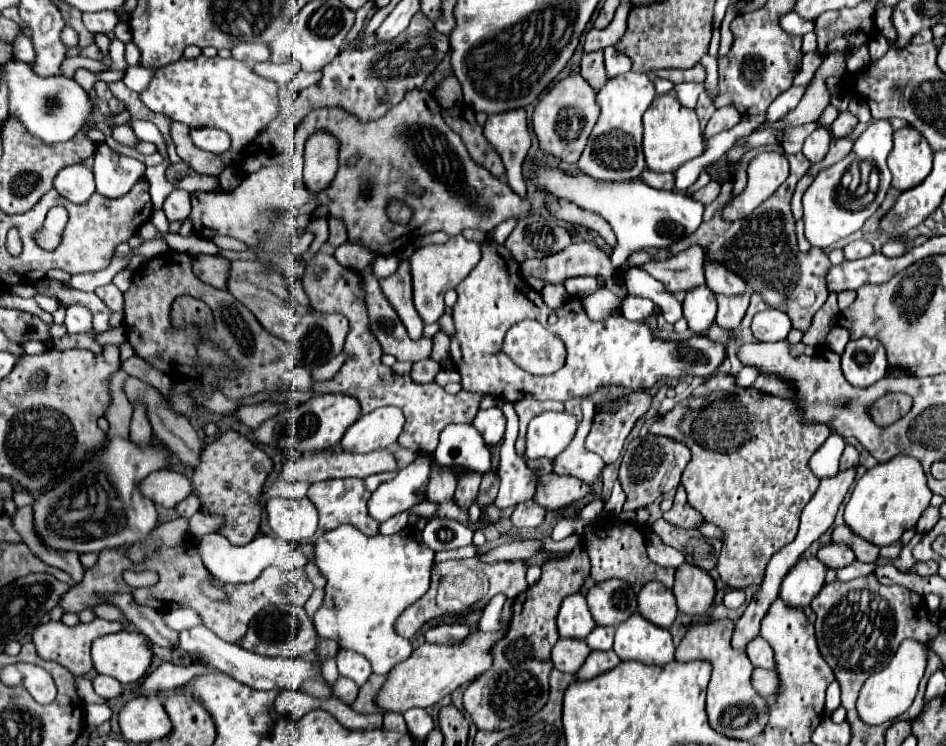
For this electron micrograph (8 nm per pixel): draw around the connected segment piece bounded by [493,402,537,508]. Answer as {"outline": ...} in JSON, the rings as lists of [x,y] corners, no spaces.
{"outline":[[[501,402],[501,410],[507,418],[507,428],[505,428],[503,444],[501,444],[501,462],[497,468],[501,484],[499,484],[499,494],[493,504],[497,508],[509,508],[509,506],[515,506],[519,502],[533,498],[537,476],[533,474],[533,470],[527,468],[525,460],[521,460],[515,454],[513,444],[519,432],[519,420],[517,420],[517,414],[513,412],[513,404]]]}

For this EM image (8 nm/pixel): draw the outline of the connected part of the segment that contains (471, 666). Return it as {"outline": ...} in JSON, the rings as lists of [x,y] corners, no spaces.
{"outline":[[[511,600],[505,602],[503,606],[503,622],[505,628],[501,632],[479,632],[475,630],[471,636],[463,640],[463,644],[455,646],[439,646],[439,644],[421,644],[419,648],[413,650],[413,654],[399,662],[389,674],[385,684],[381,686],[375,706],[385,710],[385,712],[399,712],[405,714],[411,708],[427,708],[437,704],[441,698],[449,696],[453,690],[457,690],[461,684],[475,680],[481,672],[485,672],[491,666],[491,656],[489,650],[491,646],[501,640],[507,632],[507,624],[511,620]]]}

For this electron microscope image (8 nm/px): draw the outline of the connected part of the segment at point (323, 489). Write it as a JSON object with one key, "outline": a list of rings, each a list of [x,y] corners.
{"outline":[[[343,478],[343,480],[323,480],[317,484],[311,484],[307,498],[315,504],[315,508],[319,510],[319,528],[323,532],[333,530],[341,524],[351,524],[355,528],[359,528],[363,534],[367,536],[375,536],[379,534],[379,524],[377,520],[373,520],[367,512],[367,502],[369,502],[371,492],[365,488],[363,480],[359,478]]]}

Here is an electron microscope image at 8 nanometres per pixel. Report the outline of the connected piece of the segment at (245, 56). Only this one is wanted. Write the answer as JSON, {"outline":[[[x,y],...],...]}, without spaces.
{"outline":[[[239,42],[235,48],[231,48],[233,58],[255,64],[255,62],[265,62],[269,60],[269,48],[265,44],[257,44],[257,42]]]}

